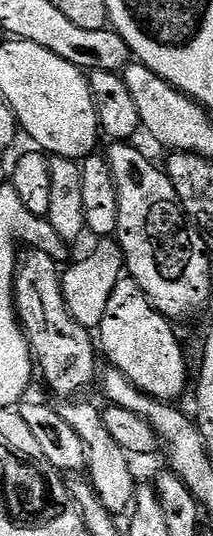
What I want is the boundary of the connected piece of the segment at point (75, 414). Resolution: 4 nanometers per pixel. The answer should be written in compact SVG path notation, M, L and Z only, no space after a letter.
M66 399L57 406L60 419L64 419L64 423L68 423L68 427L72 427L72 431L76 431L76 435L80 435L84 443L86 448L85 472L88 474L90 486L96 491L100 503L110 513L121 515L123 512L122 514L125 514L133 506L136 488L134 473L130 470L131 458L122 450L120 443L116 443L112 435L108 435L108 427L104 427L102 409L98 407L93 409L88 402L78 400L82 399Z

